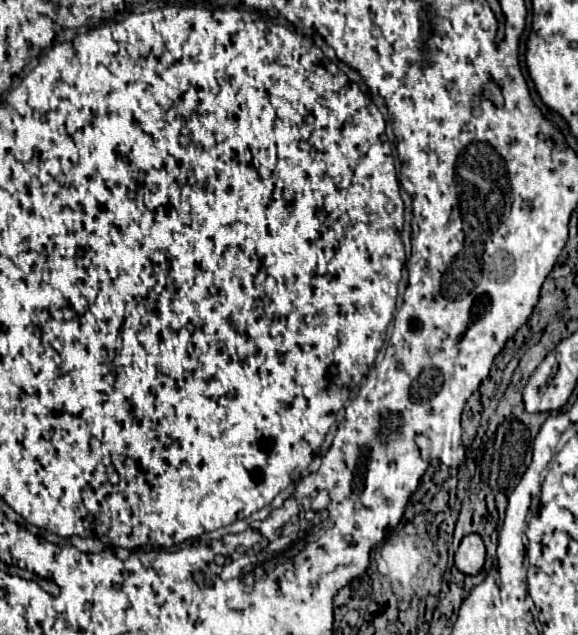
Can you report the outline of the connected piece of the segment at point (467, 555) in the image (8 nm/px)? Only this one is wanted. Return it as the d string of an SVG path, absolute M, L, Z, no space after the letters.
M470 533L460 541L454 561L462 573L476 575L484 565L484 557L486 557L486 549L484 549L482 537L476 533Z

